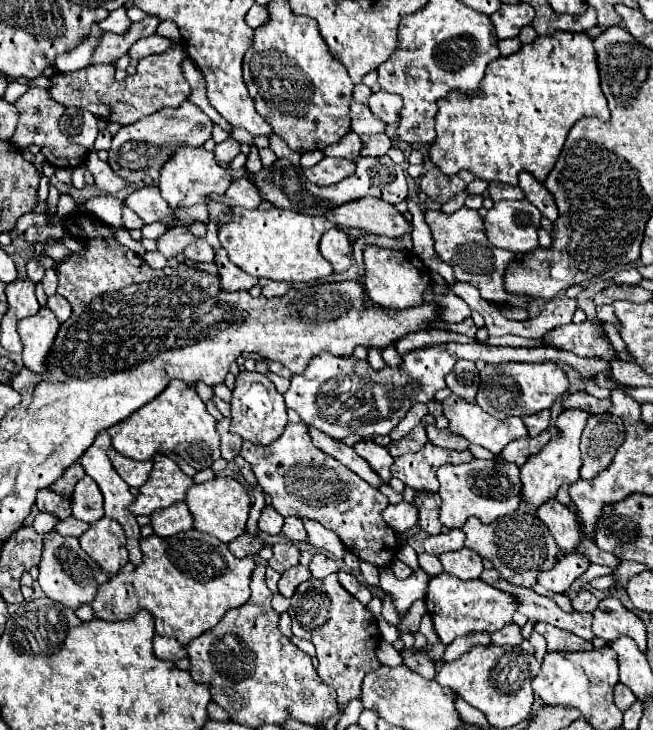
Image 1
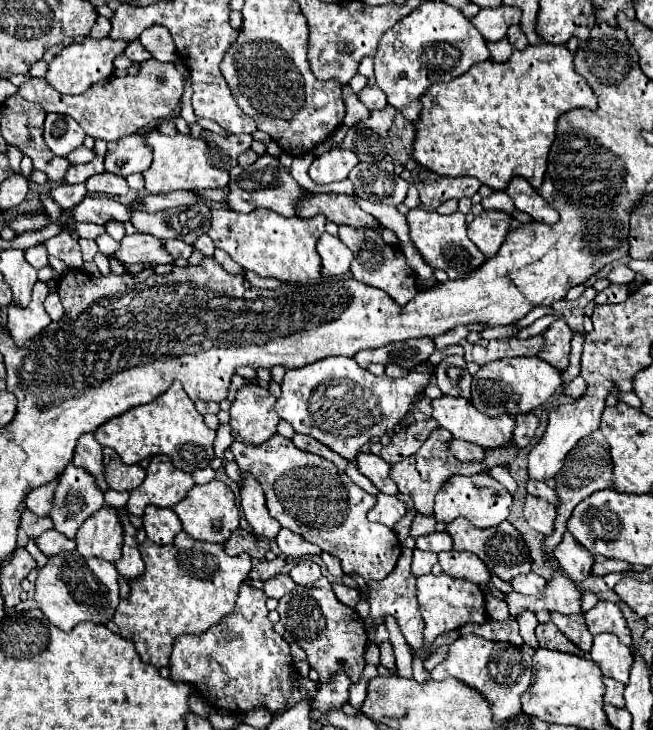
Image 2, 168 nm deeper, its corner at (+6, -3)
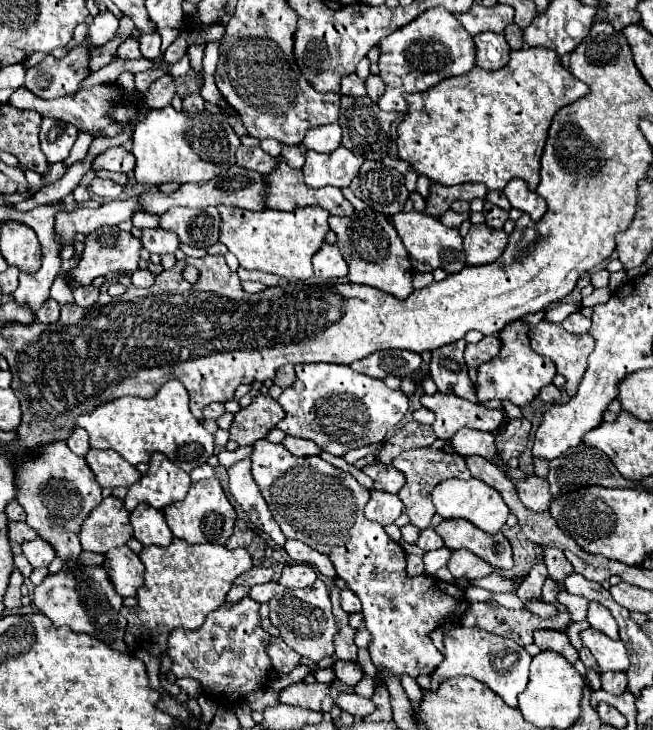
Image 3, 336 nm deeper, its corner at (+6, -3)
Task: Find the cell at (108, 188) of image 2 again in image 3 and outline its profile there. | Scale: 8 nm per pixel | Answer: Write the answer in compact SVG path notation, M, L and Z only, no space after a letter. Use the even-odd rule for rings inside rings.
M94 178L94 180L90 182L88 190L90 190L94 196L102 198L102 200L116 200L116 198L120 198L120 196L122 196L124 186L120 186L120 184L116 184L116 182L112 182L112 180Z

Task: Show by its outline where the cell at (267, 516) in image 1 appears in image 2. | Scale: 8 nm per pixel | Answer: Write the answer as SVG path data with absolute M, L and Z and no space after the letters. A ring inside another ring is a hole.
M240 472L242 476L242 484L240 484L240 506L244 512L244 518L248 520L248 524L254 528L254 532L262 538L274 540L280 526L278 522L270 516L268 508L266 508L266 500L264 500L264 490L262 486L258 486L258 480L252 478L246 472Z

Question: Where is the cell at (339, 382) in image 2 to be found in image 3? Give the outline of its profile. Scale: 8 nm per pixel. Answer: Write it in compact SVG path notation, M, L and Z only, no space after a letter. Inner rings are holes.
M296 364L294 370L296 370L296 382L292 386L284 388L282 396L278 398L278 402L286 414L278 422L278 428L290 436L312 440L322 450L326 450L334 456L344 456L352 448L360 448L366 444L376 444L376 442L386 440L386 436L394 430L394 426L404 418L404 414L408 410L408 396L402 390L390 390L382 380L354 372L350 366L344 366L344 364Z

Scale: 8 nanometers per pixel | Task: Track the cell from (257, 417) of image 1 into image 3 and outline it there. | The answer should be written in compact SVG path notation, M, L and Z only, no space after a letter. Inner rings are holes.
M264 394L252 398L250 406L240 408L234 414L234 422L230 426L230 440L238 446L252 446L256 440L266 438L268 432L284 418L282 406Z

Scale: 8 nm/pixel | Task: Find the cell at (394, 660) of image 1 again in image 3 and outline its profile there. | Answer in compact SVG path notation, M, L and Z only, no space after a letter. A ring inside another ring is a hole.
M364 676L356 686L354 686L354 692L362 698L372 698L374 694L374 680L370 676Z

